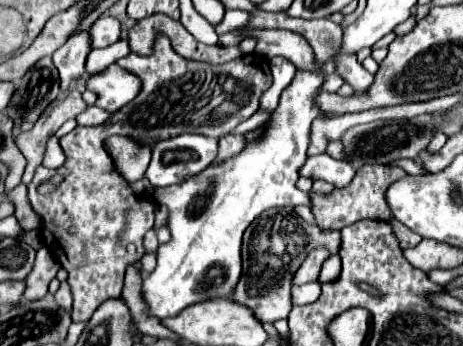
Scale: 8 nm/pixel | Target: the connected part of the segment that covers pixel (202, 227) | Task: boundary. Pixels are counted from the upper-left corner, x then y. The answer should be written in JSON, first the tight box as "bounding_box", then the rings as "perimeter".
{"bounding_box":[144,58,336,320],"perimeter":[[[330,58],[328,62],[314,60],[314,66],[316,70],[300,70],[300,68],[296,70],[290,86],[282,90],[280,102],[272,112],[270,120],[266,122],[260,138],[248,142],[244,150],[238,152],[236,156],[226,158],[222,162],[212,162],[200,174],[194,174],[192,178],[176,186],[166,186],[152,192],[156,204],[164,204],[168,208],[168,228],[172,234],[170,242],[160,244],[158,248],[156,270],[144,278],[144,298],[150,306],[150,312],[160,320],[168,316],[176,316],[186,306],[196,302],[214,300],[214,298],[232,298],[232,290],[236,288],[236,282],[240,280],[242,274],[242,258],[240,258],[242,234],[254,222],[254,218],[272,206],[282,208],[282,206],[312,204],[310,196],[304,196],[304,192],[296,188],[296,180],[298,180],[298,168],[306,160],[312,122],[322,114],[322,110],[316,104],[316,96],[324,80],[336,72],[336,58]]]}

